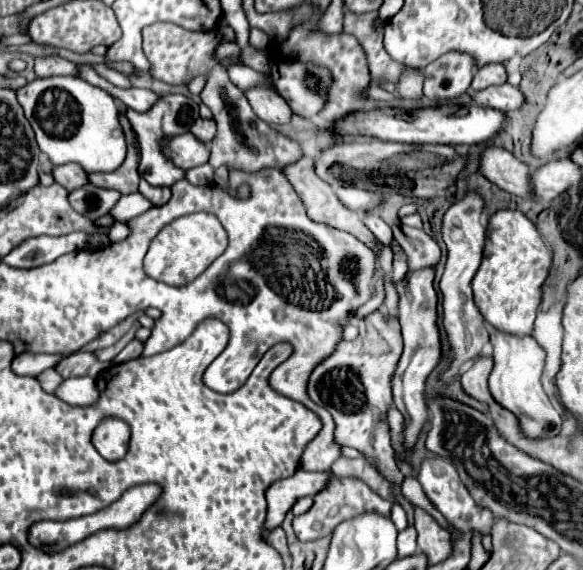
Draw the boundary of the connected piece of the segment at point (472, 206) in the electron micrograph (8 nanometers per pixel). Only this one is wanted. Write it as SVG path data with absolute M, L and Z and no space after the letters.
M466 191L458 201L450 205L442 223L442 239L448 247L448 261L446 261L444 277L440 281L440 289L444 295L444 329L450 337L450 347L454 351L452 363L442 373L446 381L452 379L458 371L466 369L476 355L488 349L486 321L480 317L480 311L474 305L472 289L470 289L470 281L480 267L484 239L486 239L486 229L480 223L482 211L484 211L484 197L478 191Z

